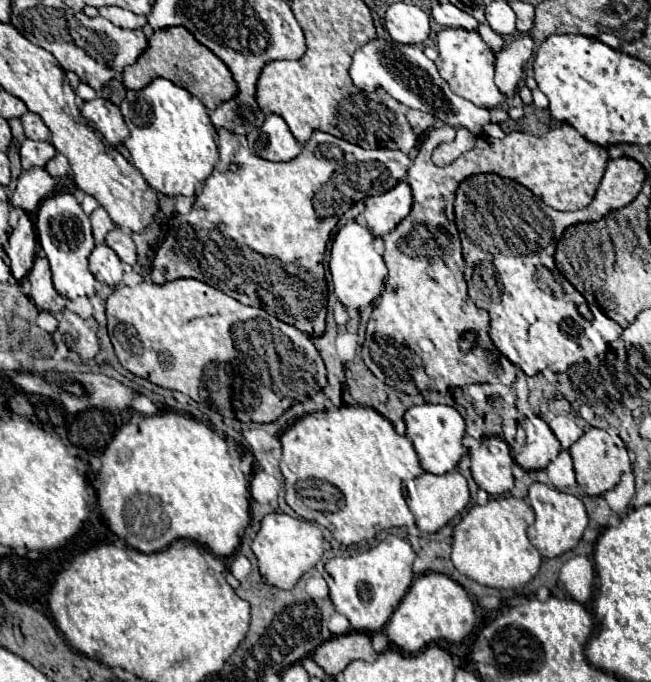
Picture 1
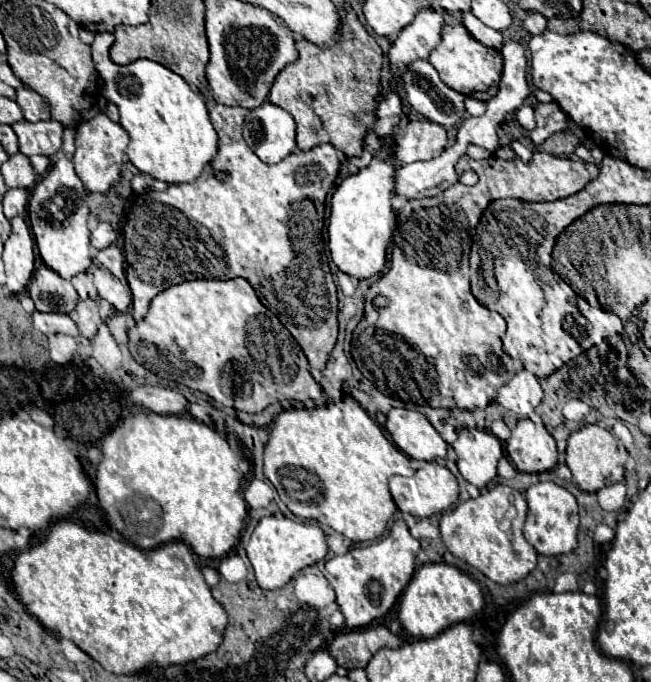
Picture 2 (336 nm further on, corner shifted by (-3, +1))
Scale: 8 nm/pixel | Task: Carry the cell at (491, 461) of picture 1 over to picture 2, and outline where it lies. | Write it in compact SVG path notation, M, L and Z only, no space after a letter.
M460 429L458 431L458 439L452 443L454 451L458 453L458 469L462 473L462 477L476 485L478 489L486 487L498 473L498 461L502 457L502 443L496 435L492 435L490 431L478 431L478 429Z

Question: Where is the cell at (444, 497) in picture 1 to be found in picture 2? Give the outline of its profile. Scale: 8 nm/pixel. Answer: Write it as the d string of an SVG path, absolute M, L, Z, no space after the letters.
M428 461L412 477L392 477L390 493L402 513L410 513L414 517L424 519L450 509L458 501L458 481L446 465L438 461Z

